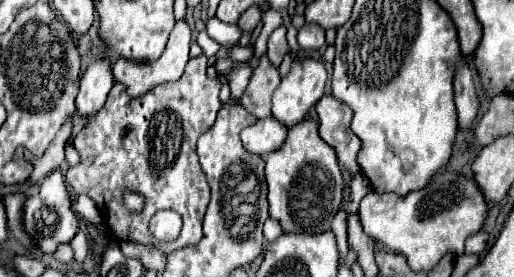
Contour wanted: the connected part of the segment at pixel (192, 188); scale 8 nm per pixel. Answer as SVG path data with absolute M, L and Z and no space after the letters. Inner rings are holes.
M204 54L192 58L178 82L158 84L138 98L130 98L122 84L114 84L106 104L86 120L86 126L72 140L80 154L80 164L70 166L66 184L76 196L84 194L96 202L116 240L156 246L148 232L148 222L158 210L174 210L184 222L176 242L158 246L162 254L168 256L178 248L194 246L202 238L202 218L210 202L210 186L198 162L196 140L214 124L220 110L218 94L228 84L224 74L210 78L206 68L208 58ZM124 188L132 188L146 198L146 206L134 222L126 222L126 212L122 210Z

